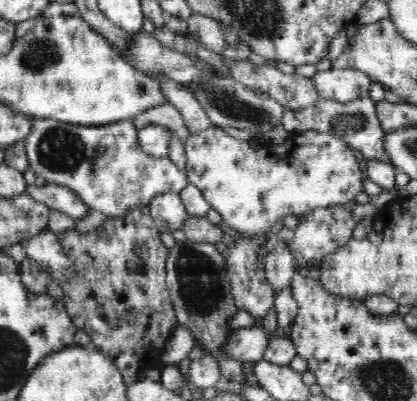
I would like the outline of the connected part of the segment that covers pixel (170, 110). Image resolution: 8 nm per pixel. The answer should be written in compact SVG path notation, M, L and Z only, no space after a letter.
M159 104L157 107L147 109L144 114L140 115L135 123L138 127L145 127L153 124L162 125L166 128L171 128L176 137L179 137L181 142L185 143L191 135L186 128L182 117L176 107L171 104Z

